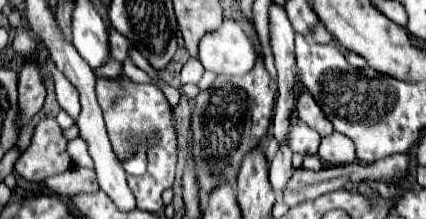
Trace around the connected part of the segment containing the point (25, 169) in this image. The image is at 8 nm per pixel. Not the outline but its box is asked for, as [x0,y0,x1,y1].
[16,119,70,181]

